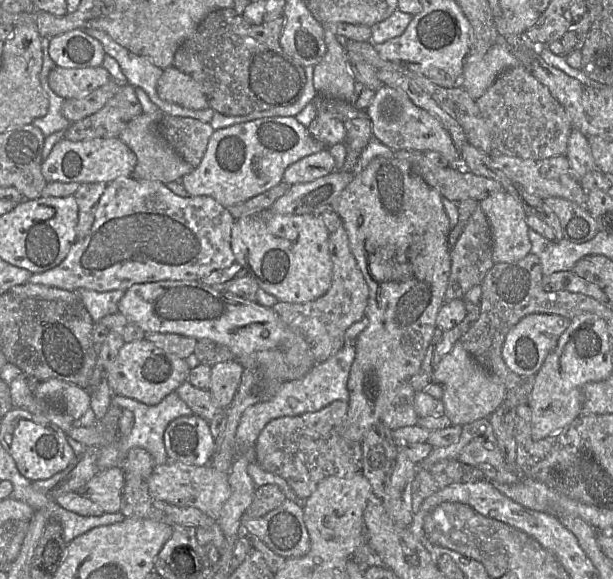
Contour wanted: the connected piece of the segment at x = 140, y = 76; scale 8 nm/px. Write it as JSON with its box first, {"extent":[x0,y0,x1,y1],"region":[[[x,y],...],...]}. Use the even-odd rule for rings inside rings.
{"extent":[84,29,214,123],"region":[[[98,29],[84,30],[91,37],[97,39],[106,54],[113,57],[119,64],[127,83],[133,87],[143,89],[150,100],[159,108],[164,116],[184,117],[210,123],[214,114],[211,108],[192,110],[177,104],[161,100],[157,94],[157,82],[163,70],[143,56],[138,56],[122,45],[115,42],[110,35]]]}

